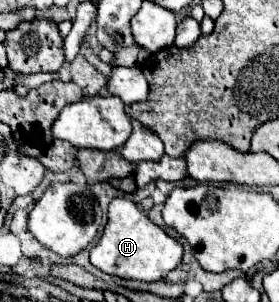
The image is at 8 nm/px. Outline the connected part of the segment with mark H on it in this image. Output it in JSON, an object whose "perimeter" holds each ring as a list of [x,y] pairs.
{"perimeter":[[[114,198],[108,208],[108,222],[100,242],[90,250],[90,262],[112,276],[154,282],[166,278],[182,260],[182,244],[156,226],[144,210],[126,198]]]}

